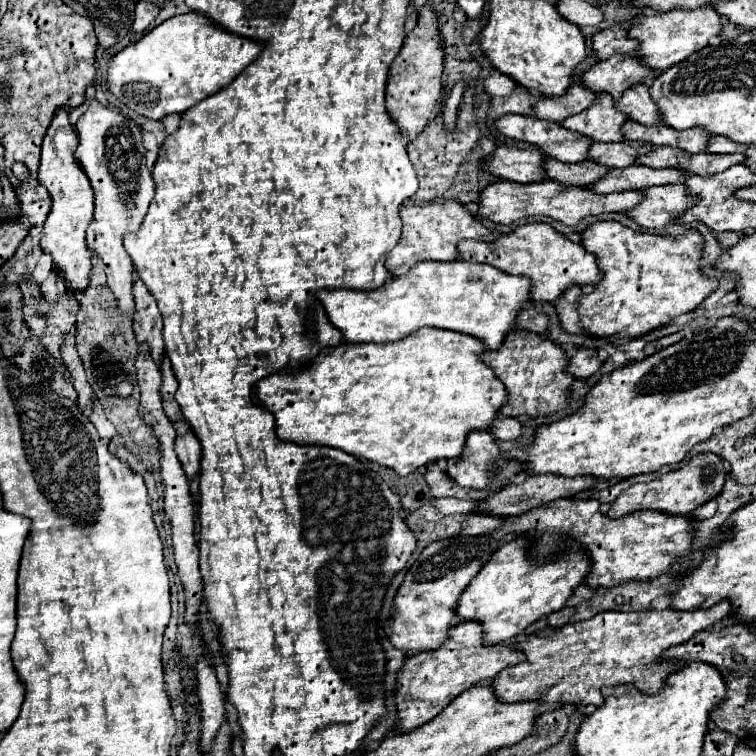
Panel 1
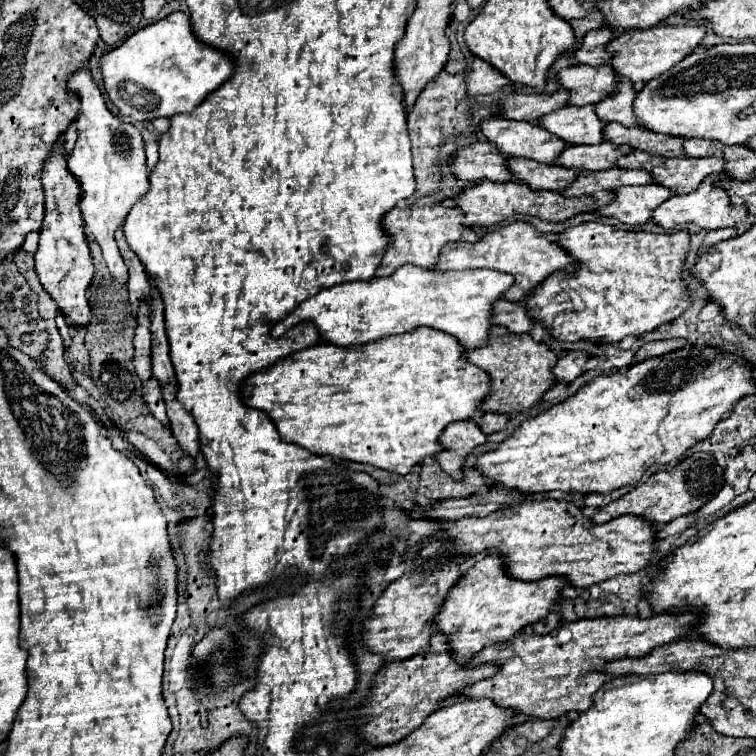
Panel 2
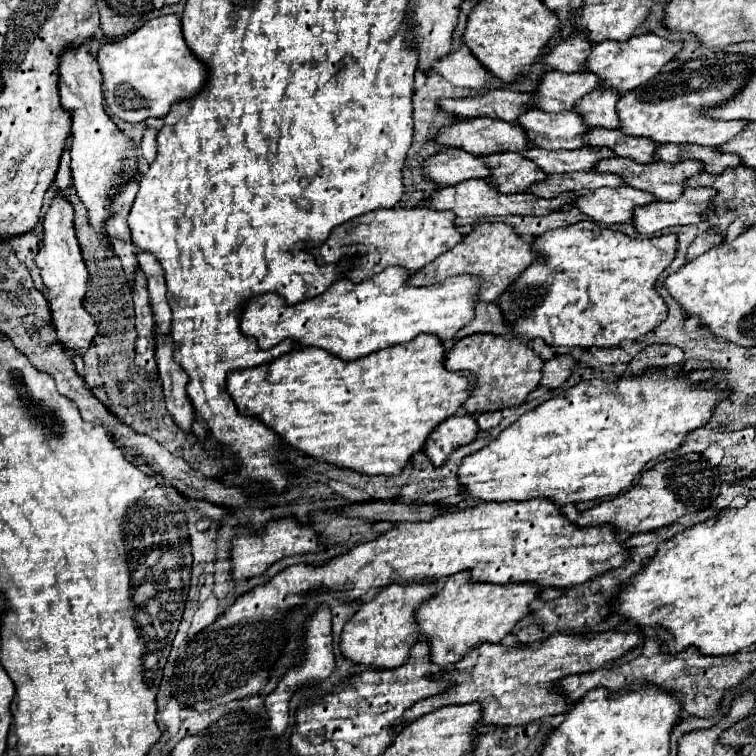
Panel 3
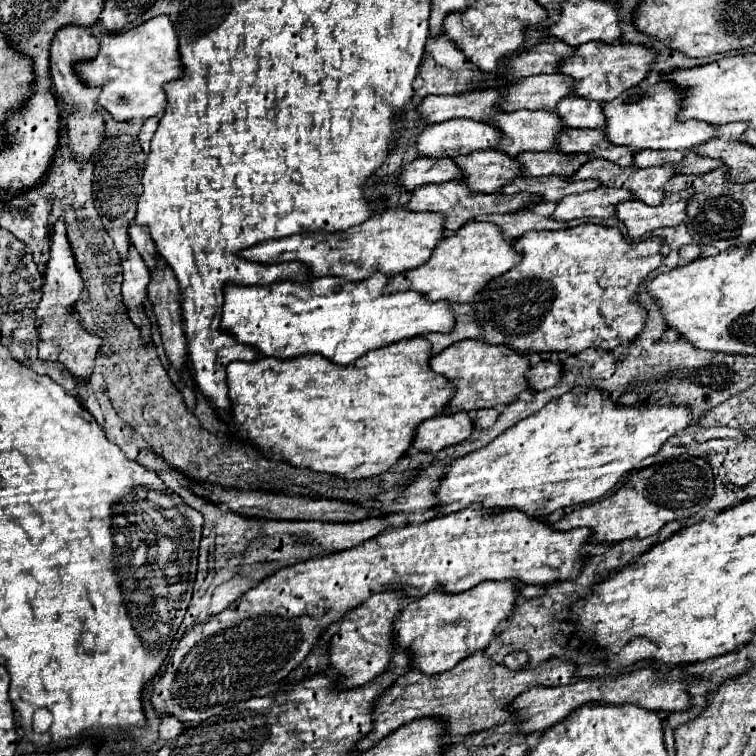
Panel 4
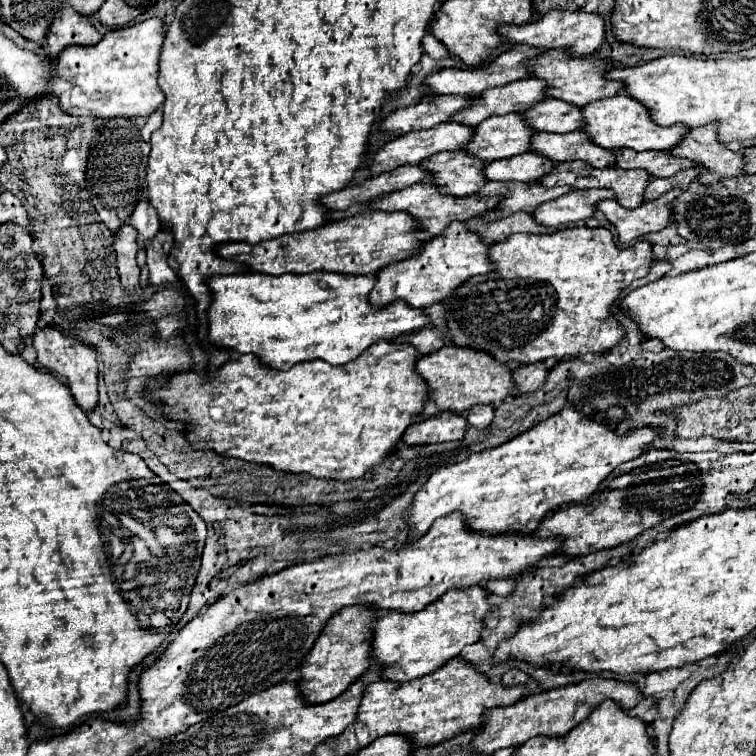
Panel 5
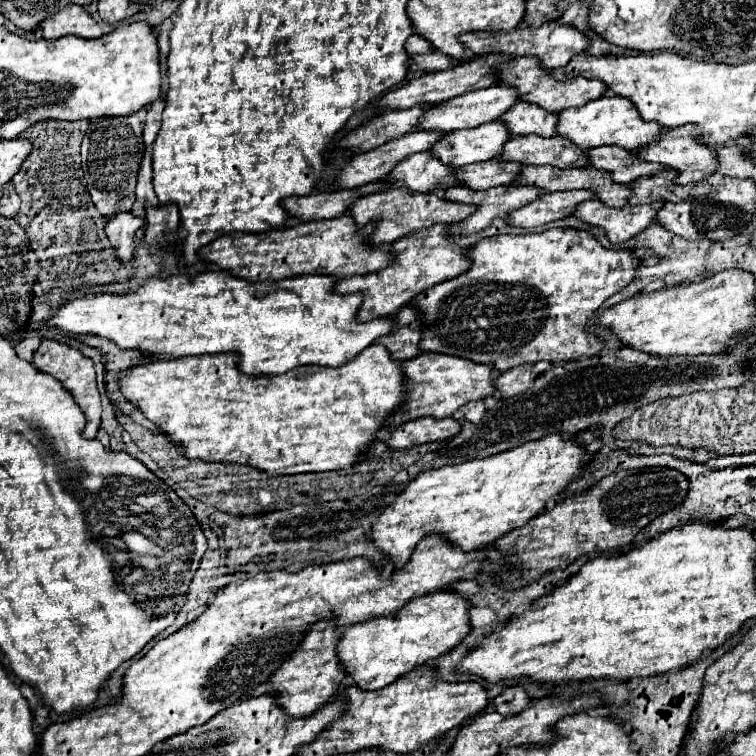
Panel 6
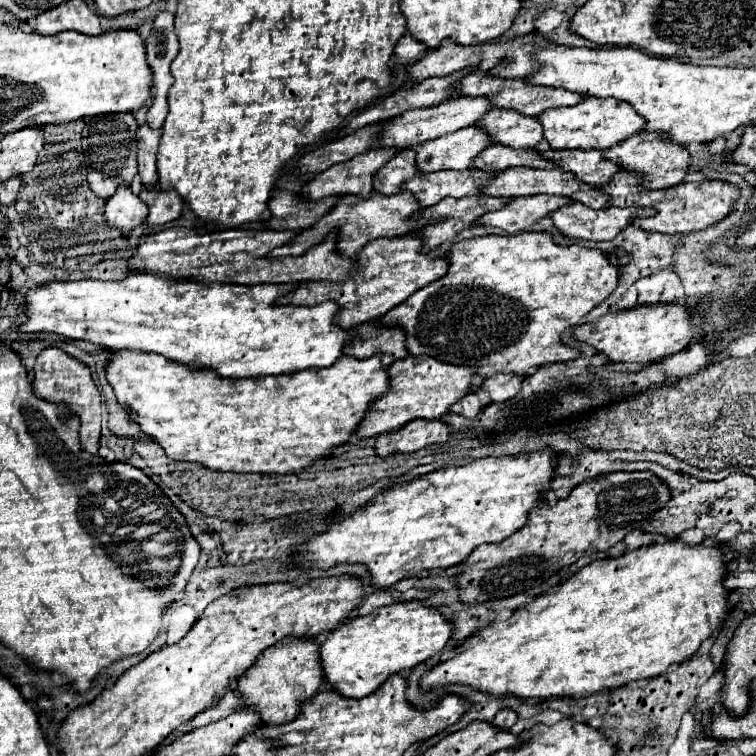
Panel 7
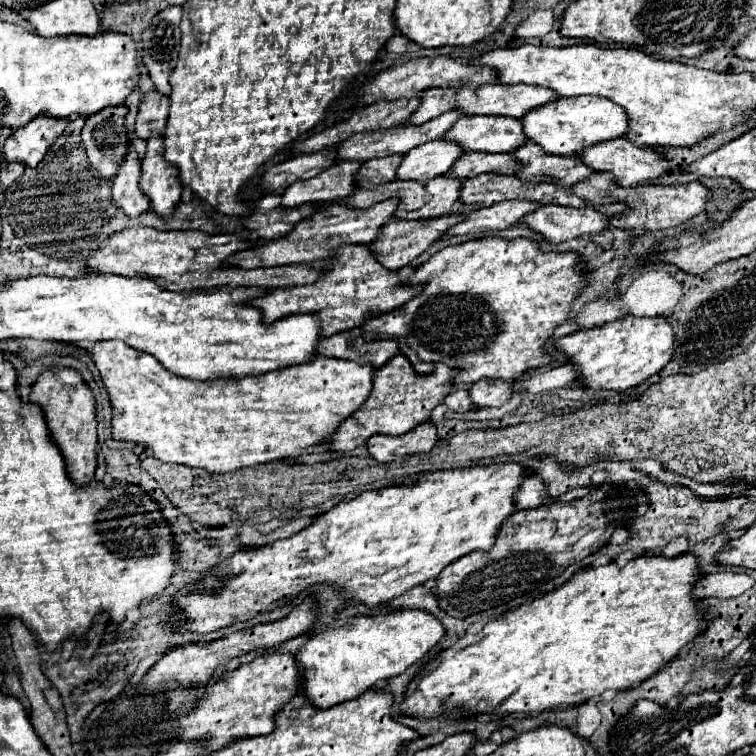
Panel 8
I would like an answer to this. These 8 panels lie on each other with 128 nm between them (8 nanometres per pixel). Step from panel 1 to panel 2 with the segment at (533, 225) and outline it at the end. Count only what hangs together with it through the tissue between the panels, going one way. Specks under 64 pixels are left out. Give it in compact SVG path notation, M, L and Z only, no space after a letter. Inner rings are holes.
M512 222L508 226L496 228L482 236L476 244L468 242L452 242L442 248L440 258L432 266L436 272L448 272L448 270L466 270L466 268L492 268L514 276L514 284L504 292L504 300L520 302L526 300L528 292L536 288L536 284L544 282L552 272L566 268L572 262L572 258L556 244L550 242L546 236L542 236L538 230L534 230L526 222Z

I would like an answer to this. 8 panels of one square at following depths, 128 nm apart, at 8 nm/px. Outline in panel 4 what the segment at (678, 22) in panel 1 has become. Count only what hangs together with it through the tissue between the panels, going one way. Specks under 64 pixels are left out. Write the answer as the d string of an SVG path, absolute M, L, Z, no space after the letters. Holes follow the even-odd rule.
M588 42L588 44L578 46L574 50L574 54L568 56L566 60L560 60L558 72L564 76L572 76L576 80L574 88L572 88L574 96L580 96L586 100L596 100L596 102L606 102L606 100L618 98L620 92L640 84L646 78L654 58L656 58L656 52L646 46Z

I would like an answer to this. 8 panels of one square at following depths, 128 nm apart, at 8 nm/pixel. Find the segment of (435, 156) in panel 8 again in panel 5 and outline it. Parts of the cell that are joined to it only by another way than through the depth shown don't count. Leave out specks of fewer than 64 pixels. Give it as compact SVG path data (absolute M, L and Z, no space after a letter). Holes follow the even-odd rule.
M520 114L490 116L476 126L472 140L462 150L484 162L502 160L526 152L532 132Z

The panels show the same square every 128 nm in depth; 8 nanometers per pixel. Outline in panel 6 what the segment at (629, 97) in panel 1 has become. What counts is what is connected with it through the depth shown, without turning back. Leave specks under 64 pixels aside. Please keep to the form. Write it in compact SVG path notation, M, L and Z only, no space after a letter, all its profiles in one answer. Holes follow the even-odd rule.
M522 100L508 112L504 112L504 116L500 116L500 122L506 124L510 136L538 134L542 138L550 138L556 130L556 114L548 114L540 106Z

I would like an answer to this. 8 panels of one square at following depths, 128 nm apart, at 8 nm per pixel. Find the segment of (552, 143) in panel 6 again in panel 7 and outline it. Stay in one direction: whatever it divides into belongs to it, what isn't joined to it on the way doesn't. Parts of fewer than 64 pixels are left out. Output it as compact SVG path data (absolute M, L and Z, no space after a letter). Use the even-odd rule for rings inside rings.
M490 144L480 156L472 160L472 168L484 170L484 172L498 172L512 166L528 166L528 168L546 168L552 170L556 164L548 164L546 160L540 160L536 156L536 150L512 150L502 144Z

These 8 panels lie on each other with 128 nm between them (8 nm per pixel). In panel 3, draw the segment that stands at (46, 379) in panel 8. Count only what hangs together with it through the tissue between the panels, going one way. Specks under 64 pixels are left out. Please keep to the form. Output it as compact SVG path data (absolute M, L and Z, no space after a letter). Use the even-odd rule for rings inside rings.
M54 196L52 204L48 206L48 212L42 220L44 238L40 252L36 256L36 266L40 268L44 286L48 290L46 298L52 310L52 326L56 330L56 342L64 346L64 350L72 350L78 354L84 354L94 336L98 334L98 326L94 318L84 308L84 294L86 294L86 282L88 282L88 270L82 262L80 246L74 234L74 210L72 204L64 196Z

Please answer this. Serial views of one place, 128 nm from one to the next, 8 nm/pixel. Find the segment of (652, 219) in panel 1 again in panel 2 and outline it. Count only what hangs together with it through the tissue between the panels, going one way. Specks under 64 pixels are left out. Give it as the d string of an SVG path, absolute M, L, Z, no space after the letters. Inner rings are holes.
M658 184L648 186L620 186L614 190L614 200L596 210L600 216L618 218L622 224L644 224L652 212L672 196L668 188Z

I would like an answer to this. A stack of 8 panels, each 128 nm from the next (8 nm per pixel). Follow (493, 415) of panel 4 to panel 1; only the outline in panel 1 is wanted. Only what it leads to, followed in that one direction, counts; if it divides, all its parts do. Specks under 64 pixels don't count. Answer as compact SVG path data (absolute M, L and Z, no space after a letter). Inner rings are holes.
M496 416L490 432L494 434L494 438L498 440L514 440L520 436L520 422L516 418L504 418L504 416Z

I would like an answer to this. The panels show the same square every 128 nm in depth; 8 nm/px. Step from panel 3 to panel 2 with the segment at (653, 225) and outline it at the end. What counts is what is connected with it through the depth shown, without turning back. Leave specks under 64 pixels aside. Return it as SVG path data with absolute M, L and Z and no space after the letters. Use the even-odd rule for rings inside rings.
M706 178L694 192L690 194L684 194L684 196L672 196L670 200L666 200L664 204L660 204L654 212L652 212L652 222L666 228L666 230L672 230L674 226L678 224L684 224L684 222L690 222L690 224L696 224L704 230L716 230L716 228L728 228L728 226L736 226L736 222L740 220L746 220L748 218L748 212L746 208L740 208L740 206L732 206L730 200L728 200L728 194L716 186L716 180L714 178Z

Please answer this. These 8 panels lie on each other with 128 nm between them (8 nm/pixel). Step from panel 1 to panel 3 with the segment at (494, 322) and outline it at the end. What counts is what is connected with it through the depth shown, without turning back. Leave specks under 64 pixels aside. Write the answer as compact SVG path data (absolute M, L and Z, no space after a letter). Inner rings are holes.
M390 266L360 284L338 278L326 292L290 306L278 294L260 294L244 304L240 330L244 336L256 338L262 350L290 338L300 346L316 346L342 360L356 360L376 350L410 342L422 332L450 340L472 320L474 304L478 302L476 278L462 274L424 288L408 286L406 280L408 272L404 268Z

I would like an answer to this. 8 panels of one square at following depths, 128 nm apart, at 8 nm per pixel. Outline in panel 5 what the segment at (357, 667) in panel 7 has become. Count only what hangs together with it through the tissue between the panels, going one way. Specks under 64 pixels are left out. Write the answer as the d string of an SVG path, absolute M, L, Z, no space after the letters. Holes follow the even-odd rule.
M470 586L470 588L452 588L444 596L440 596L436 602L428 604L424 610L414 614L402 614L402 612L388 612L372 626L372 658L380 662L382 666L382 678L394 680L394 682L408 682L420 676L426 676L428 672L434 672L450 658L460 656L462 648L468 644L474 644L480 640L480 632L484 628L484 618L492 610L488 604L488 592L482 586Z

